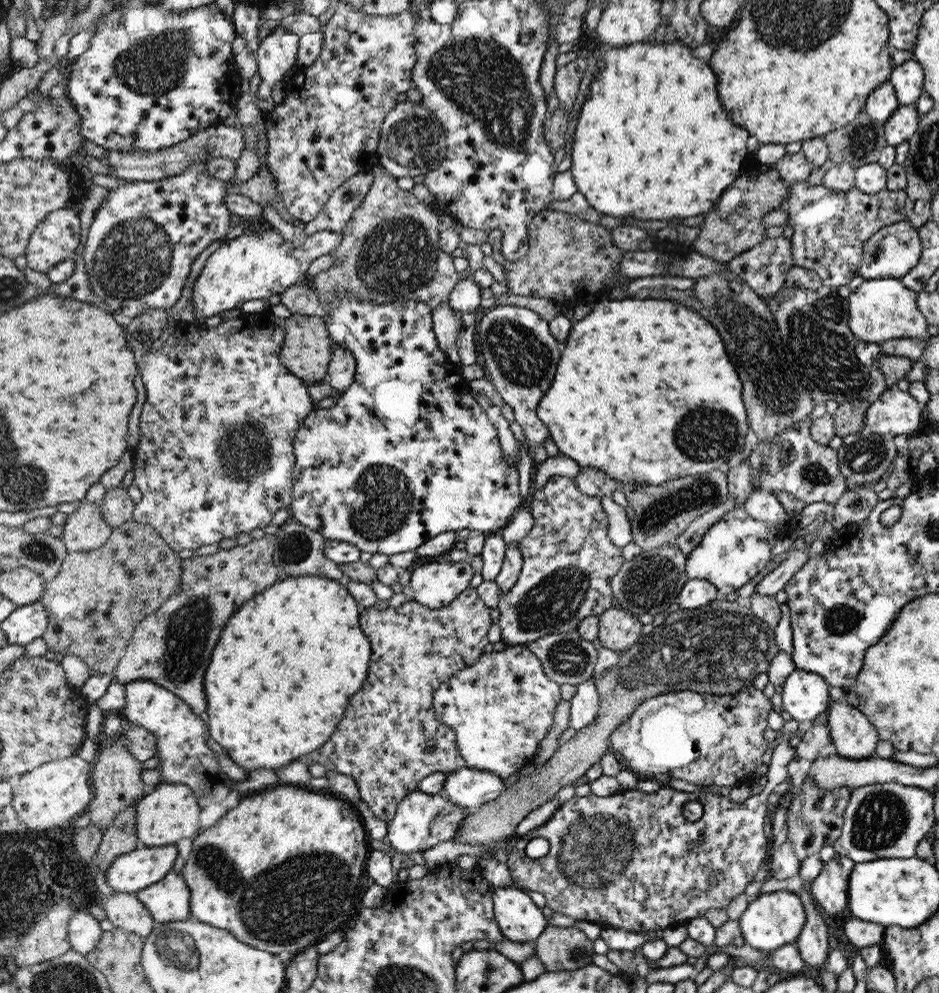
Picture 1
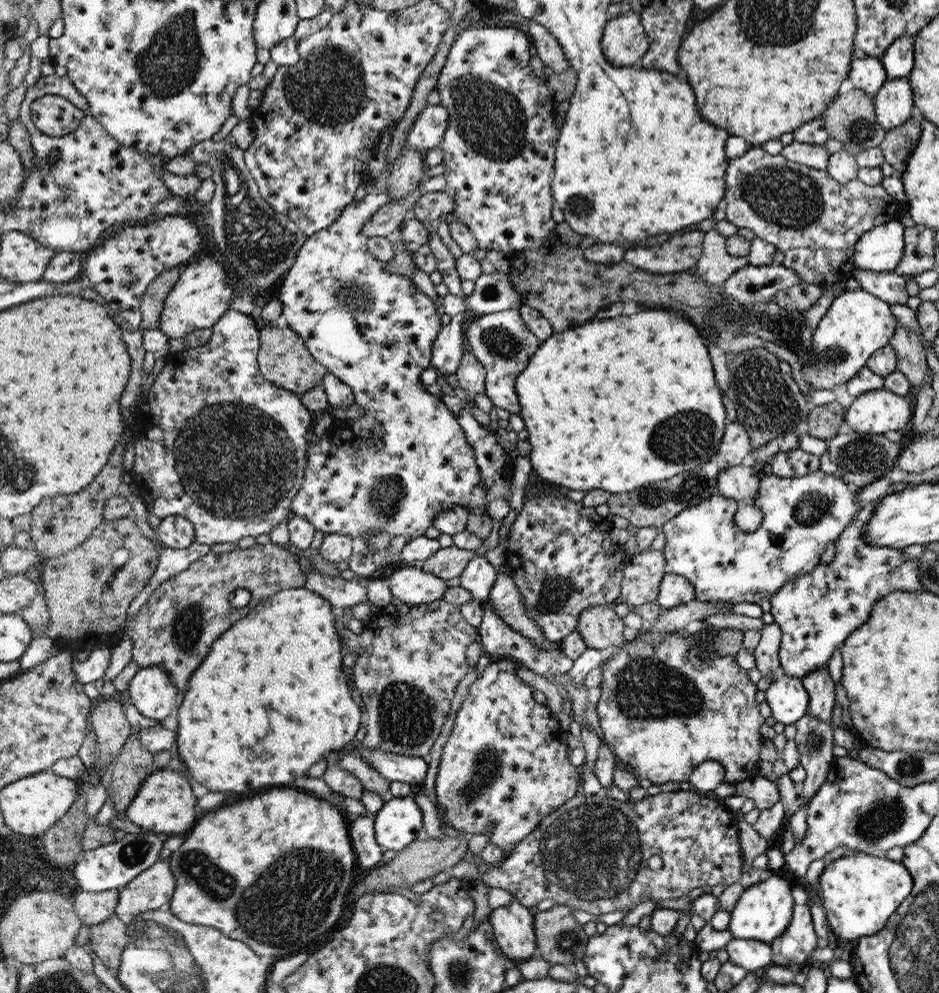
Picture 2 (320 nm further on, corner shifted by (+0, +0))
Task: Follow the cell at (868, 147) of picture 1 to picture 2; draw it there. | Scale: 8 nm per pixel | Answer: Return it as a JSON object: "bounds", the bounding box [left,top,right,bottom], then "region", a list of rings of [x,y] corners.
{"bounds":[823,90,888,156],"region":[[[862,90],[858,92],[860,94],[838,98],[834,102],[834,112],[823,113],[826,126],[830,126],[829,136],[843,142],[844,149],[854,156],[867,148],[880,146],[888,136],[876,117],[873,97]]]}

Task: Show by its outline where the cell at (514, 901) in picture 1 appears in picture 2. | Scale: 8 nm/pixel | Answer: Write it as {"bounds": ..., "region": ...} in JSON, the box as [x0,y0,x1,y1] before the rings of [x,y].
{"bounds":[488,900,537,962],"region":[[[514,900],[492,911],[488,921],[493,926],[494,942],[509,960],[522,962],[534,954],[537,934],[534,934],[535,922],[528,908]]]}

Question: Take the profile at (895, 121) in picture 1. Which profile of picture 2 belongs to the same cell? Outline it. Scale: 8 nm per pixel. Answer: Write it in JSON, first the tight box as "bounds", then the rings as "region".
{"bounds":[873,78,913,130],"region":[[[909,78],[886,79],[873,97],[877,118],[886,130],[900,126],[913,116],[913,90]]]}

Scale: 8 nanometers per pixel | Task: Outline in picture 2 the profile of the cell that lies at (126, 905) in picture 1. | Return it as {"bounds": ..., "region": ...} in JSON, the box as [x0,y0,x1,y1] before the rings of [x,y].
{"bounds":[76,890,121,925],"region":[[[121,890],[107,892],[82,891],[76,897],[76,909],[85,924],[99,925],[118,914]]]}

